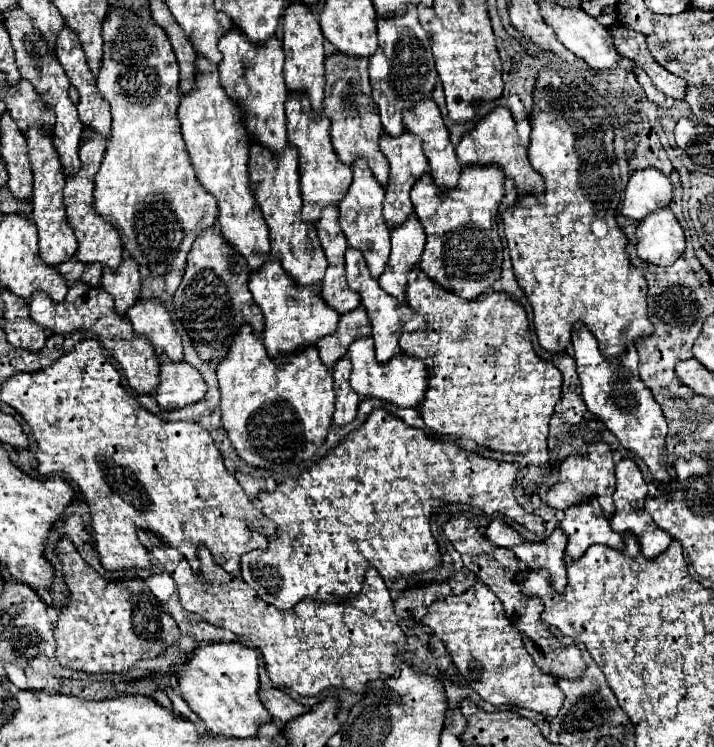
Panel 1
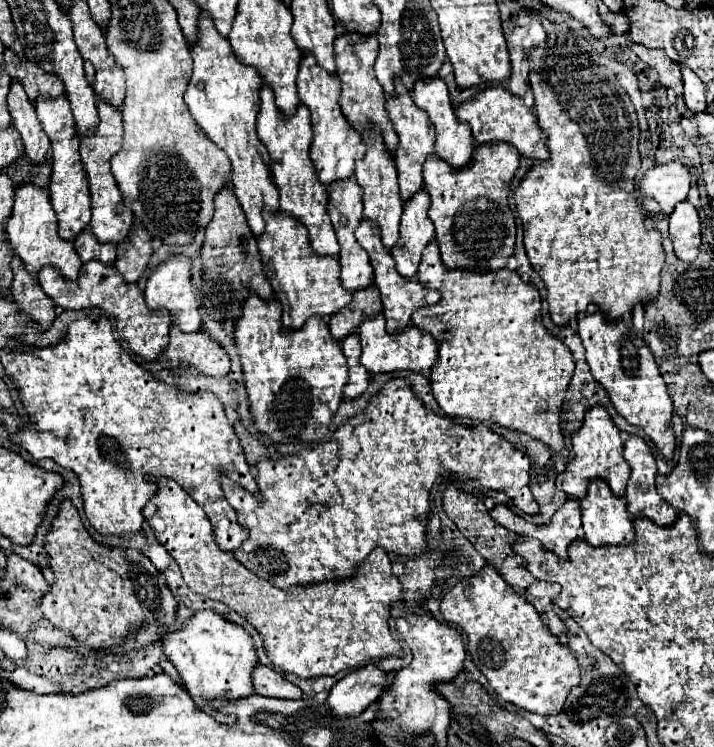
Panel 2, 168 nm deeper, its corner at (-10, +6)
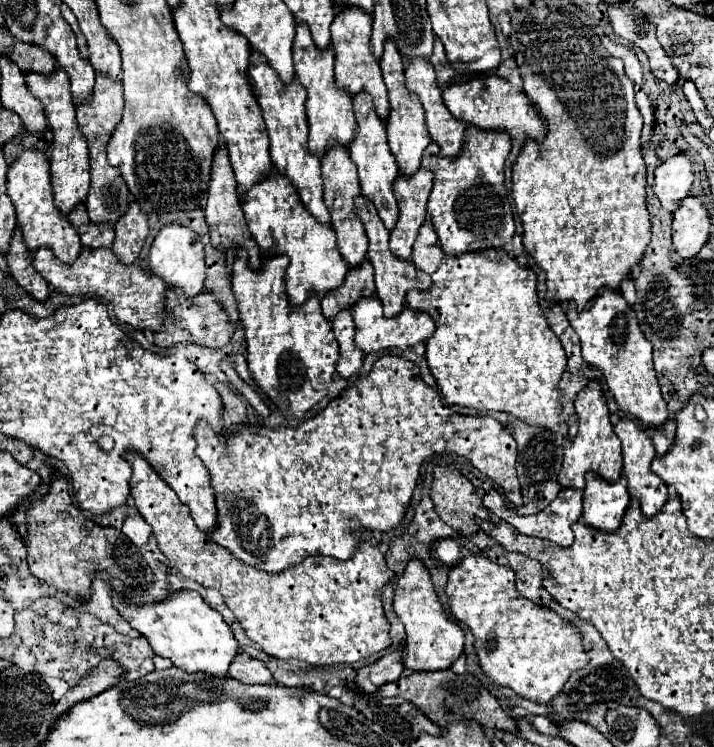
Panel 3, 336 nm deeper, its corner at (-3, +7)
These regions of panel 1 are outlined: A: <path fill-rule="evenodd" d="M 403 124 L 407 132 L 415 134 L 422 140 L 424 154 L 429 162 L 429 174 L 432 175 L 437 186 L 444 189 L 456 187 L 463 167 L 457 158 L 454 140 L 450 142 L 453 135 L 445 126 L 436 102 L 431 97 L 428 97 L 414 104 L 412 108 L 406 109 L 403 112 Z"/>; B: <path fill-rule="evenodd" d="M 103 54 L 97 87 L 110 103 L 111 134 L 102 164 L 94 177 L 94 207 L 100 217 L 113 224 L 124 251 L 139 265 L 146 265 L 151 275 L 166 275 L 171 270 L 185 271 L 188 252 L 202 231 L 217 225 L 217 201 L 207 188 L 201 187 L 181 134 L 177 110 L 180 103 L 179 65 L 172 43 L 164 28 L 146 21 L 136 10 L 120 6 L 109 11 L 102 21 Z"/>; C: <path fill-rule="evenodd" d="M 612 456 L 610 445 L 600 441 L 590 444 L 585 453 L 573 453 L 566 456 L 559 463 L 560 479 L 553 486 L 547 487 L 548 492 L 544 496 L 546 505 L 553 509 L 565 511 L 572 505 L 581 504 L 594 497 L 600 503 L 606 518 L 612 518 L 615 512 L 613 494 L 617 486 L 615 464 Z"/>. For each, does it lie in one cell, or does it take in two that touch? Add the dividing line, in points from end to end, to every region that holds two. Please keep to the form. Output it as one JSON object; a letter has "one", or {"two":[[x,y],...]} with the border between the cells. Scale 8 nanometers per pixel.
{"A":"one","B":"one","C":"one"}

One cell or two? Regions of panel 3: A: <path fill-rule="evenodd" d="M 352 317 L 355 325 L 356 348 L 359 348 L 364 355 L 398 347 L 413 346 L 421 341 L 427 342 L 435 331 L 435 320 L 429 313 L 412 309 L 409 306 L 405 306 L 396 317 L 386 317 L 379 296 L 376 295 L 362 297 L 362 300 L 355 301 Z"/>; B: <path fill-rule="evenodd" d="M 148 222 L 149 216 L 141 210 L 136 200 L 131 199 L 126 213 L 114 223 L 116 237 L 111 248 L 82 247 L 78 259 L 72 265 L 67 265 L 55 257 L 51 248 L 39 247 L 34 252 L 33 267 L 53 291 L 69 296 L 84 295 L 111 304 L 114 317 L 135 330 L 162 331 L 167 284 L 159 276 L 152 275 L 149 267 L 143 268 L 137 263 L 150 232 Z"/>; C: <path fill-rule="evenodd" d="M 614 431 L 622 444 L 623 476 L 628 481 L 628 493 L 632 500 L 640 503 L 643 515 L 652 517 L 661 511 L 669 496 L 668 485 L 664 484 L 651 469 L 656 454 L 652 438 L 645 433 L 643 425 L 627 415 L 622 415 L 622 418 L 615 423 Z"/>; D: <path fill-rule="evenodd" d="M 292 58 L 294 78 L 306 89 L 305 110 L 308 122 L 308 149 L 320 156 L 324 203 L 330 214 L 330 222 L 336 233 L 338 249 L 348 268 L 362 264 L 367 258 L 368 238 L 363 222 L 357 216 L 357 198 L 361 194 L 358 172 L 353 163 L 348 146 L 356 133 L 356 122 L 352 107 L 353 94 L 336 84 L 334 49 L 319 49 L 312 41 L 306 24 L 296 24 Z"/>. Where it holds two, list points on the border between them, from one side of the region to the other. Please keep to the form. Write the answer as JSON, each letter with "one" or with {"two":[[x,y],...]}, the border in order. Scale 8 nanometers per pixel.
{"A":"one","B":{"two":[[112,248],[112,251],[125,264],[136,263]]},"C":"one","D":{"two":[[346,147],[330,146],[320,156]]}}

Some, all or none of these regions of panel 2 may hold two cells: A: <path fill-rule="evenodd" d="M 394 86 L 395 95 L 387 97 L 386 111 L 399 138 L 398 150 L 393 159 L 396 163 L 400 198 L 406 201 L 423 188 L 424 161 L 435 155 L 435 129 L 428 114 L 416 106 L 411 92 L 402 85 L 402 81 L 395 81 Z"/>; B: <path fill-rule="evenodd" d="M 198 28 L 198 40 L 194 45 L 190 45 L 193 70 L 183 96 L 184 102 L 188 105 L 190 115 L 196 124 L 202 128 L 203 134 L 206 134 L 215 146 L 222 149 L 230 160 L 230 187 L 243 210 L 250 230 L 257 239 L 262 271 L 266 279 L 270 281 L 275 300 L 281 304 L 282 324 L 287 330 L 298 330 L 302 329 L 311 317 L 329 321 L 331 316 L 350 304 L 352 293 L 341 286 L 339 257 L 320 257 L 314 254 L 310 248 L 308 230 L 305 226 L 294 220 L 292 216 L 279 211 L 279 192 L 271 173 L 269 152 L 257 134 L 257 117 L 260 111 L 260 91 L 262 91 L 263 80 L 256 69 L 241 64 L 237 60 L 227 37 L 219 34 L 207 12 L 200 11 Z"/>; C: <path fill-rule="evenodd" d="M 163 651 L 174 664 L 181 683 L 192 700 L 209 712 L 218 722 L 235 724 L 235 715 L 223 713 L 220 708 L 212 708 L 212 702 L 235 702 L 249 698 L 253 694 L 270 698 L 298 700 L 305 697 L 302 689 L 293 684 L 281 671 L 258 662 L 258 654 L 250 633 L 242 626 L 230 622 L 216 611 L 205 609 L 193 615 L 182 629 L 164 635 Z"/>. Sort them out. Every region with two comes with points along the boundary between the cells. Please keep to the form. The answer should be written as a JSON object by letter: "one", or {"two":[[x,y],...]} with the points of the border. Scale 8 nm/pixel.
{"A":"one","B":{"two":[[278,211],[264,215],[264,231],[257,239]]},"C":{"two":[[259,663],[251,675],[255,692]]}}

